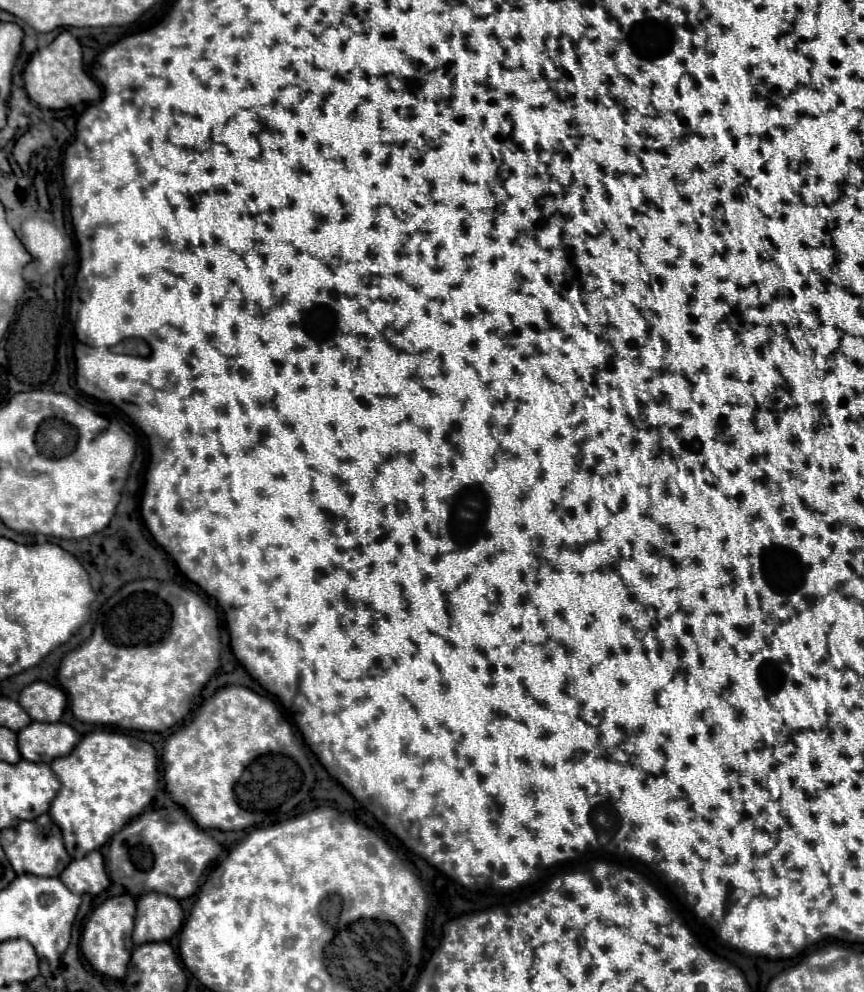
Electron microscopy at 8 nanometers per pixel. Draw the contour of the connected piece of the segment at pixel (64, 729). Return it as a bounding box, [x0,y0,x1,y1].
[19,723,79,763]

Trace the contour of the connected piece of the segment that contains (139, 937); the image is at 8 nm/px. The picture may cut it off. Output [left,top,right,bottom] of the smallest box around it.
[133,893,183,945]

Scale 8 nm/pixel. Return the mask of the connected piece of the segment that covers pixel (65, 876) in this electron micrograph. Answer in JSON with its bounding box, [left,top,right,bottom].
[59,851,109,895]

